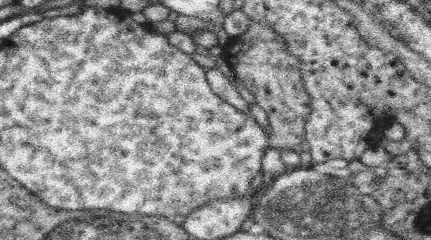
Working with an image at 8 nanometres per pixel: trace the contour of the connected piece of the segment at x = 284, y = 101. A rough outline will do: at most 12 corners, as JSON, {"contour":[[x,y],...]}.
{"contour":[[252,19],[221,57],[296,150],[312,109],[300,59]]}

